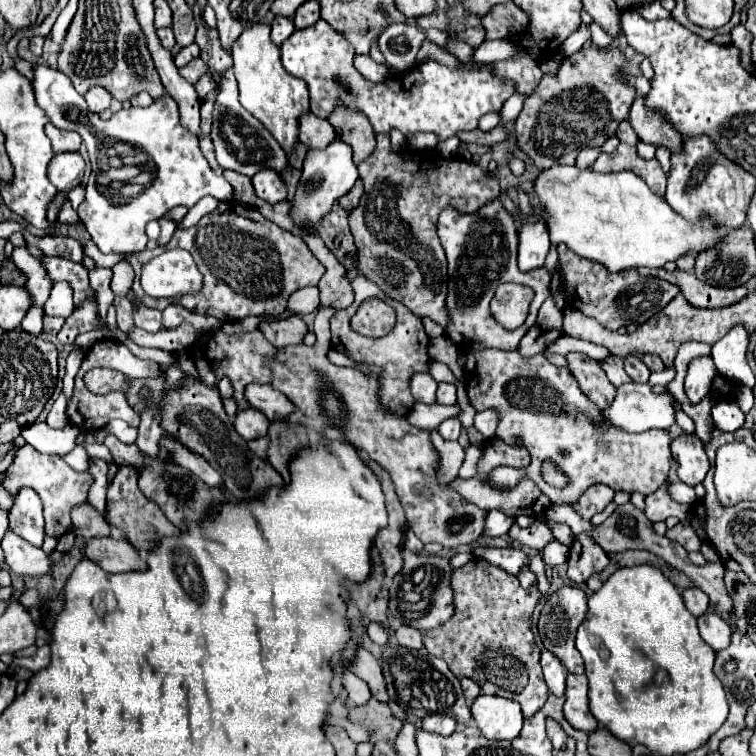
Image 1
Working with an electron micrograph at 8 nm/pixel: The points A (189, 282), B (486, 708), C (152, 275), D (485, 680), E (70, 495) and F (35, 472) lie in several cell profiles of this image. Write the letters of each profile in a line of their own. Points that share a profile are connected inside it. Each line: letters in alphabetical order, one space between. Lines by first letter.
A C
B
D
E F

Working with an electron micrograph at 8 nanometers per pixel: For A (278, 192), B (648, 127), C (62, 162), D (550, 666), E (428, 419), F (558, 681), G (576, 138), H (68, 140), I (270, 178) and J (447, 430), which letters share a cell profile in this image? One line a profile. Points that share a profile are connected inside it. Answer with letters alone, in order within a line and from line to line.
A I
B
C
D F
E
G
H
J

